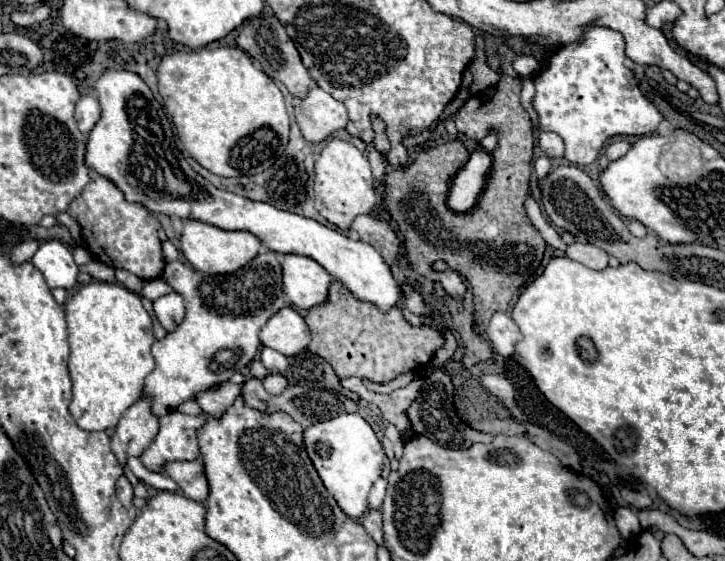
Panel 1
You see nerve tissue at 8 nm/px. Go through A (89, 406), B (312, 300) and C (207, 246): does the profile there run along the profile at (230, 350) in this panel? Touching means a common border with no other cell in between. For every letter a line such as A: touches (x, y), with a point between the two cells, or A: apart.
A: touches (152, 371)
B: touches (281, 281)
C: touches (220, 273)

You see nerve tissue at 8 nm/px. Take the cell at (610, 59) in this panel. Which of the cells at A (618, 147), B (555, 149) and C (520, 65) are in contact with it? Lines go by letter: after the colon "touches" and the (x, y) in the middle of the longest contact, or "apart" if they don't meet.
A: touches (609, 141)
B: touches (559, 137)
C: touches (537, 73)

